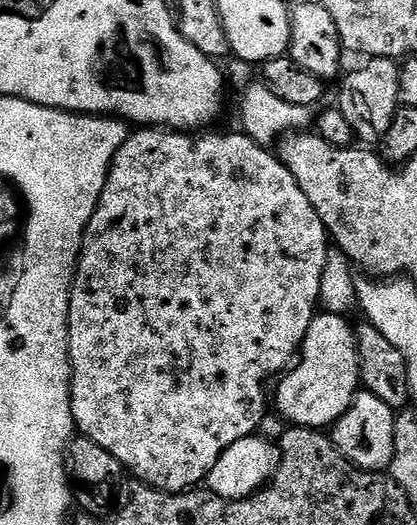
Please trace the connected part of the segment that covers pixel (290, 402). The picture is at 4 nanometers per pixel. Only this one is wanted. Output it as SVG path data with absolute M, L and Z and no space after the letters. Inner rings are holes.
M316 313L309 324L309 332L303 341L303 348L297 355L297 361L282 375L283 383L279 391L274 391L273 406L283 413L283 418L291 426L307 426L310 430L326 431L334 427L341 416L353 404L356 394L360 393L359 353L355 339L356 327L347 323L348 319L341 314Z

